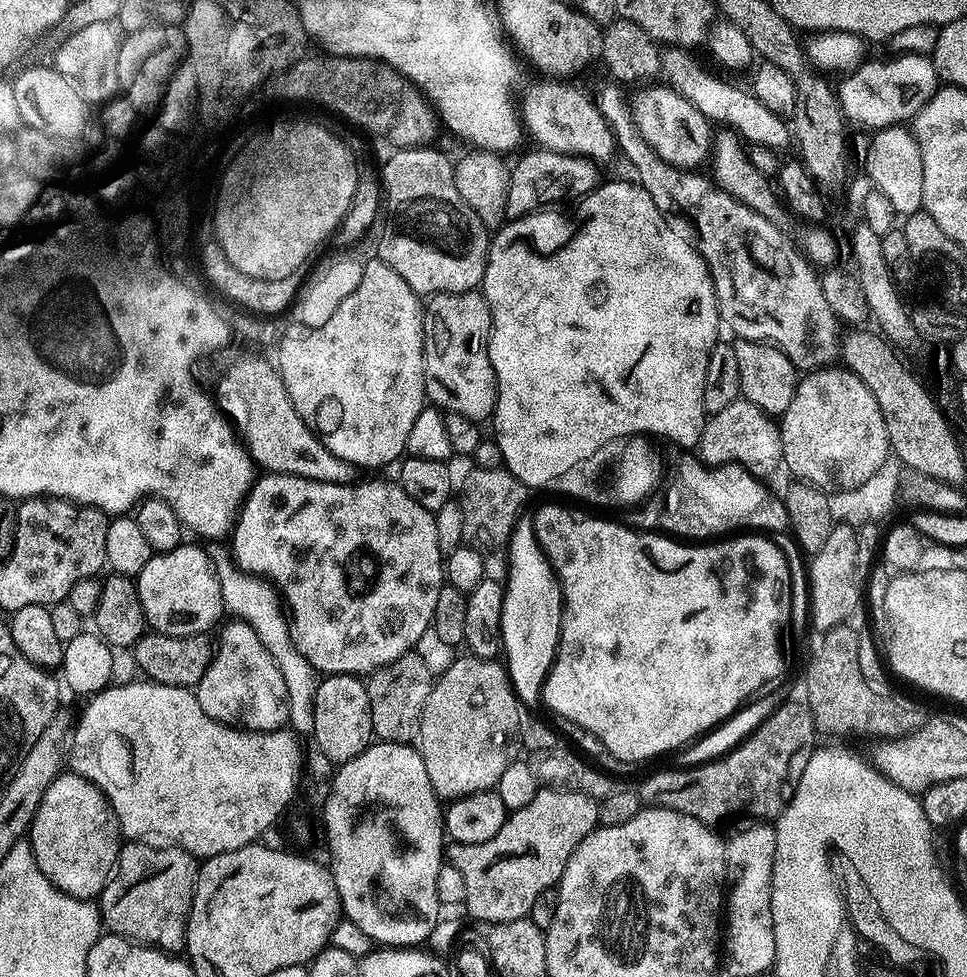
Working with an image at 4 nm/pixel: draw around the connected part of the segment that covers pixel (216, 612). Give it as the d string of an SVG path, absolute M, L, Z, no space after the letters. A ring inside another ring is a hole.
M182 542L174 550L152 555L134 579L147 627L161 636L208 634L212 627L215 629L221 623L220 615L225 615L222 590L212 559L196 544Z

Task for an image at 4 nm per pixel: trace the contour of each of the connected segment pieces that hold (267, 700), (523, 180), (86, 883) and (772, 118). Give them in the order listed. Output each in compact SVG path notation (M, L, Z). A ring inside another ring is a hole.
M225 623L219 629L221 644L218 644L212 664L194 689L196 701L219 724L239 726L249 732L275 733L275 728L288 724L288 699L282 670L278 670L274 658L270 658L266 646L262 646L250 625L228 623L232 624Z
M535 150L528 152L517 164L511 165L510 190L506 194L508 220L517 220L531 212L539 212L545 206L556 206L567 196L589 196L601 183L602 177L595 163L585 156L567 156L564 152Z
M71 770L56 776L46 794L42 794L42 802L32 819L30 839L34 858L53 886L87 901L104 891L122 847L120 824L103 788Z
M668 46L661 51L659 75L664 76L663 83L667 87L674 89L682 98L686 98L686 102L690 102L690 106L697 108L713 125L729 126L749 145L761 144L784 150L788 140L790 144L790 128L785 117L766 110L766 106L762 106L762 102L758 102L758 98L752 95L747 87L735 88L734 85L711 76L692 55L687 48Z

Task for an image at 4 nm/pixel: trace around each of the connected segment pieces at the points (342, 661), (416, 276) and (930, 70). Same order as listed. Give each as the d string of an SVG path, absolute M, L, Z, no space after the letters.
M274 472L264 474L253 483L244 505L240 508L240 515L236 517L235 525L230 533L230 555L244 572L267 577L278 589L287 611L290 613L290 627L292 640L298 646L302 658L316 668L317 673L333 676L360 676L377 672L382 666L394 662L413 651L416 643L427 633L432 626L434 606L438 606L438 594L445 587L444 557L438 546L438 532L436 517L427 512L406 490L402 490L399 483L388 480L368 480L354 484L331 484L318 482L301 476L291 476Z
M425 146L423 148L401 148L393 151L392 157L382 164L382 196L386 201L386 212L392 215L392 225L385 230L380 236L380 252L379 259L386 262L386 266L390 266L390 270L395 270L397 274L402 274L402 278L406 278L406 282L417 294L423 294L425 297L431 298L437 292L470 292L481 287L484 279L484 267L488 261L488 245L490 243L490 229L486 227L478 218L478 214L474 214L474 210L470 210L470 206L466 206L466 202L462 202L462 194L458 194L458 186L454 186L454 174L452 173L454 164L450 159L447 160L440 152L435 152L435 147Z
M896 54L893 60L865 62L843 77L838 85L840 109L845 121L879 130L911 122L930 102L938 87L935 66L927 55Z

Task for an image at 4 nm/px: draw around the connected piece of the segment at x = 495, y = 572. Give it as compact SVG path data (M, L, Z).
M469 467L464 476L464 485L458 488L458 503L462 512L463 543L483 556L482 570L486 580L504 582L508 579L508 543L516 522L525 511L530 489L507 468L482 470Z

